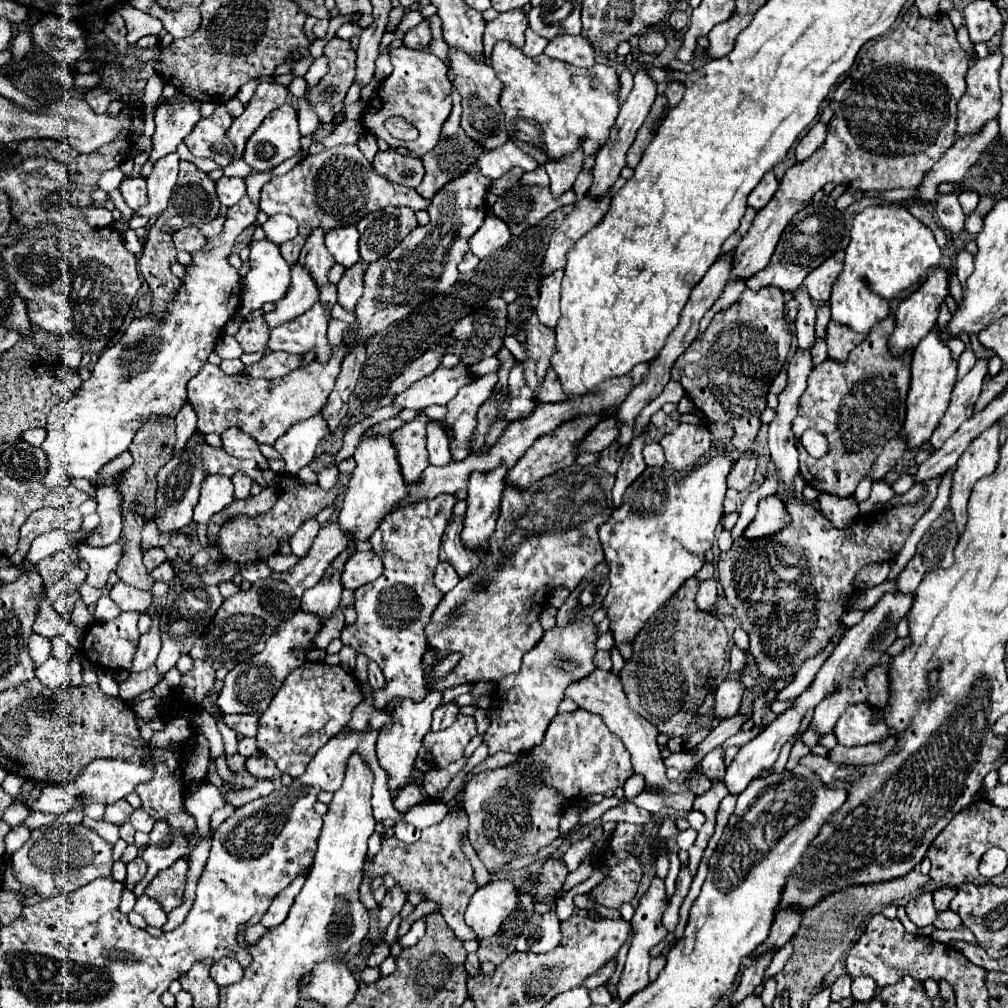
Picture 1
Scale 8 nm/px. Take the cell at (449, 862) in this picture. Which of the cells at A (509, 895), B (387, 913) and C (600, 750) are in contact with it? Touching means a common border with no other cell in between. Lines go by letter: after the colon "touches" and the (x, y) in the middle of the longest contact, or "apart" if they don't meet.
A: touches (464, 914)
B: touches (401, 889)
C: touches (467, 820)

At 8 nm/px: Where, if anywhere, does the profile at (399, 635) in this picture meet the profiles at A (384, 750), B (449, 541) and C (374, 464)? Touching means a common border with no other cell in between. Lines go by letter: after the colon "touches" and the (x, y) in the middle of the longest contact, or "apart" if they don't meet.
A: touches (413, 700)
B: touches (441, 538)
C: touches (378, 526)

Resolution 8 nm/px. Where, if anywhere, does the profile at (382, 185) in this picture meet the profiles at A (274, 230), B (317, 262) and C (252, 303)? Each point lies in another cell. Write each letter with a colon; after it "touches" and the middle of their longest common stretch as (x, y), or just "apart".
A: touches (295, 220)
B: touches (307, 238)
C: touches (283, 256)

